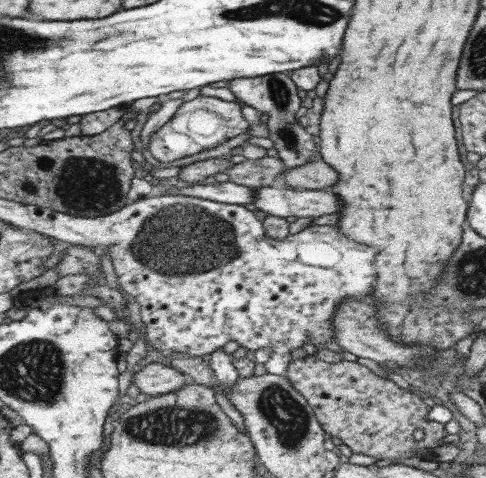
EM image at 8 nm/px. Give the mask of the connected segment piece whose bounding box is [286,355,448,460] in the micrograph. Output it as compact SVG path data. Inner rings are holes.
M307 355L305 358L294 359L287 372L296 387L311 403L313 410L323 429L332 434L336 442L349 446L353 453L373 456L377 460L388 458L407 458L417 454L429 454L438 445L444 443L448 433L445 424L434 422L427 418L431 408L424 403L421 397L398 387L387 378L380 378L374 372L358 363L342 359L336 363L329 363L319 359L316 355Z

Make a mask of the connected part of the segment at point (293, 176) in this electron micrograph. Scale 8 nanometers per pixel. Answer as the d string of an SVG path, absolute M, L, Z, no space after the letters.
M323 160L310 162L306 166L298 166L289 170L289 172L287 170L287 173L282 176L292 189L320 191L336 184L336 181L338 181L337 173Z

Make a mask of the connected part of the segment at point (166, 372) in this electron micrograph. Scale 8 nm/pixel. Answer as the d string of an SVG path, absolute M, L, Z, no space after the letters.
M162 363L146 366L134 378L134 382L140 391L154 397L178 392L178 390L190 385L186 373L173 365L167 366Z

